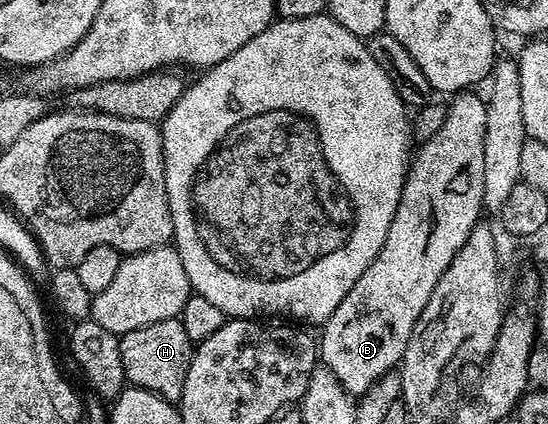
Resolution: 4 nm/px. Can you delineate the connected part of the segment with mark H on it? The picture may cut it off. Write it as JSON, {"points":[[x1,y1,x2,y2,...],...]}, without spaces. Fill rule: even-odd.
{"points":[[177,318,138,327,120,337,124,380,129,386,145,389,173,403,179,402,182,387,186,387,186,371,190,371,193,348,194,343,190,335,186,335,186,327,182,327]]}

